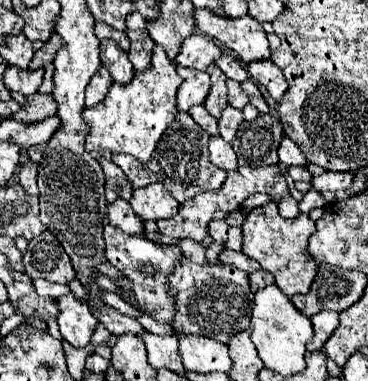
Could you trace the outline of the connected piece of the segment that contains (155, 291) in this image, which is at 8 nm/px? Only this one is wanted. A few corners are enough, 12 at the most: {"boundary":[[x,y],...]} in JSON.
{"boundary":[[106,225],[106,259],[132,281],[138,305],[172,323],[166,277],[182,259],[176,245],[124,235]]}

